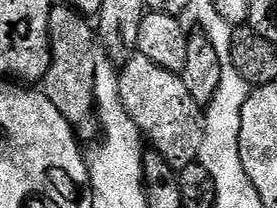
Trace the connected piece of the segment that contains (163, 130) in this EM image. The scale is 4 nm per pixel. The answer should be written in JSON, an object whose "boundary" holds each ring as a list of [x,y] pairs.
{"boundary":[[[134,55],[120,66],[119,95],[123,99],[127,115],[131,115],[131,119],[139,127],[142,138],[148,142],[153,151],[158,152],[166,160],[170,167],[179,171],[198,160],[203,136],[203,109],[195,103],[195,99],[191,99],[191,91],[187,91],[183,79],[178,74],[151,63],[151,59]]]}

